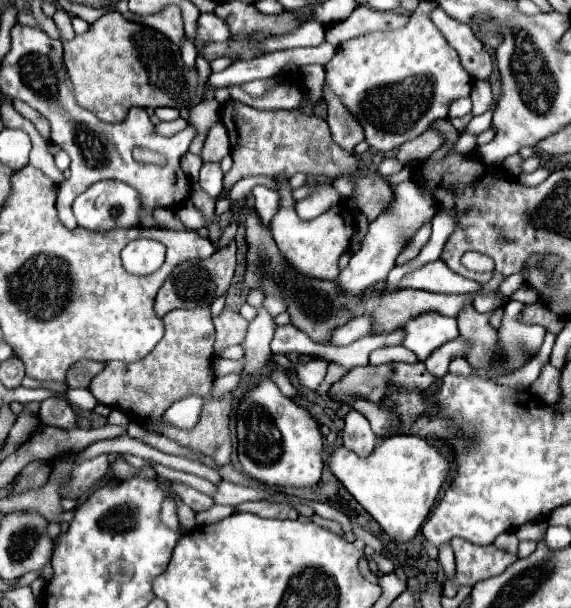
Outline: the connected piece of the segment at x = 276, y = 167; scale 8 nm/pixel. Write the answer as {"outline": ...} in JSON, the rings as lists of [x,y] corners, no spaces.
{"outline":[[[228,102],[222,108],[222,122],[228,128],[230,146],[232,146],[232,160],[234,166],[224,176],[224,188],[230,190],[238,180],[246,176],[294,176],[304,172],[308,176],[326,176],[326,178],[340,178],[358,174],[358,160],[354,154],[342,152],[330,138],[330,130],[326,120],[318,116],[306,116],[298,110],[282,112],[266,112],[256,110],[240,102]]]}

